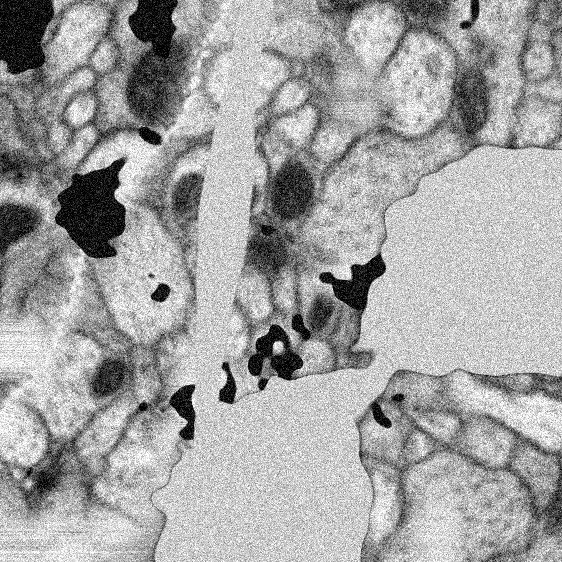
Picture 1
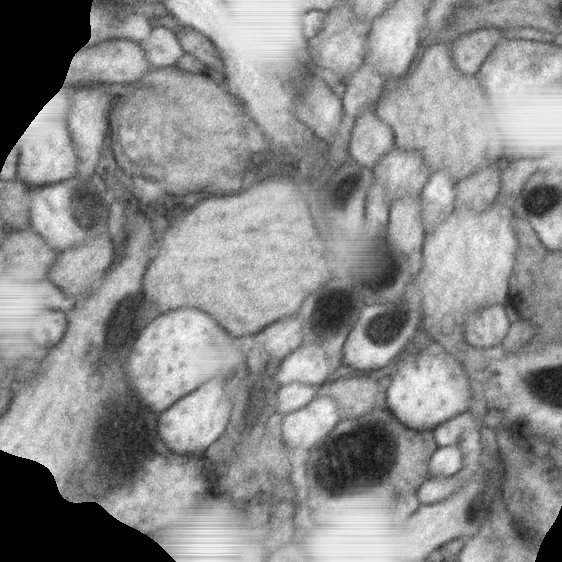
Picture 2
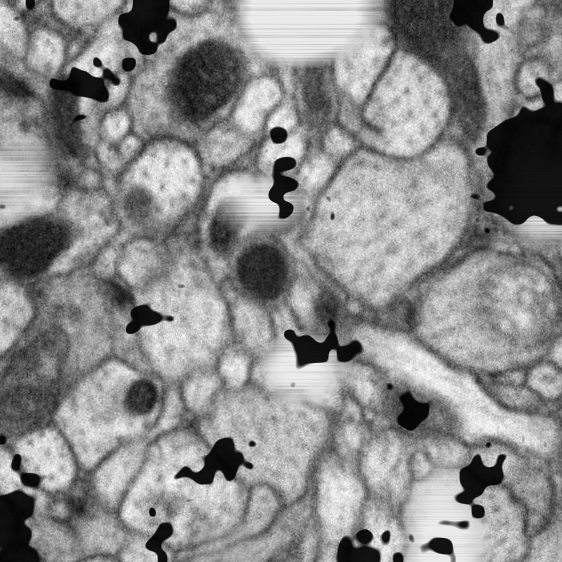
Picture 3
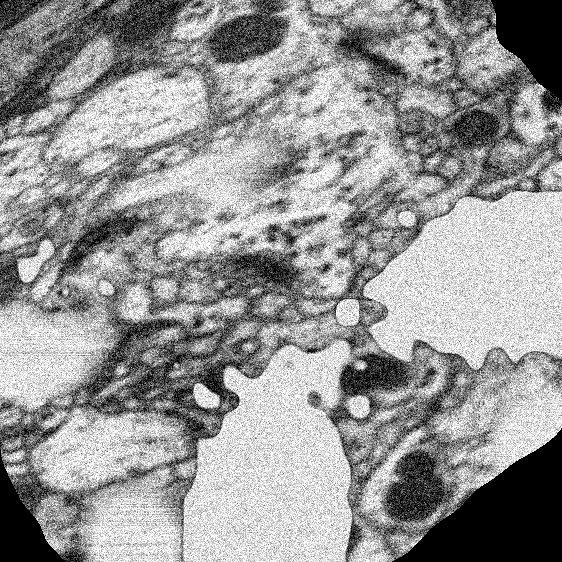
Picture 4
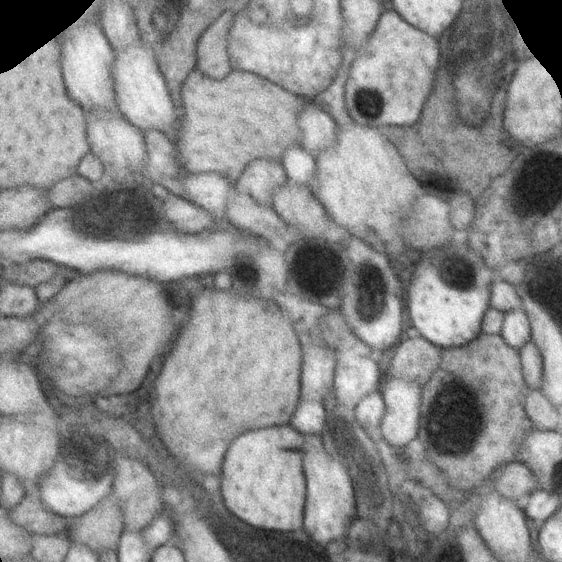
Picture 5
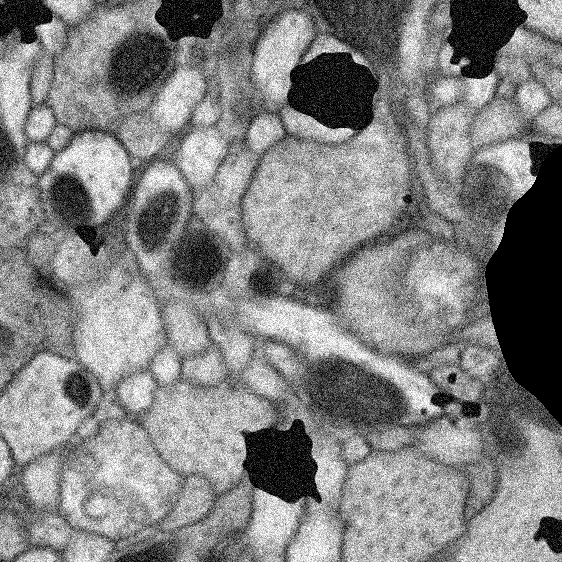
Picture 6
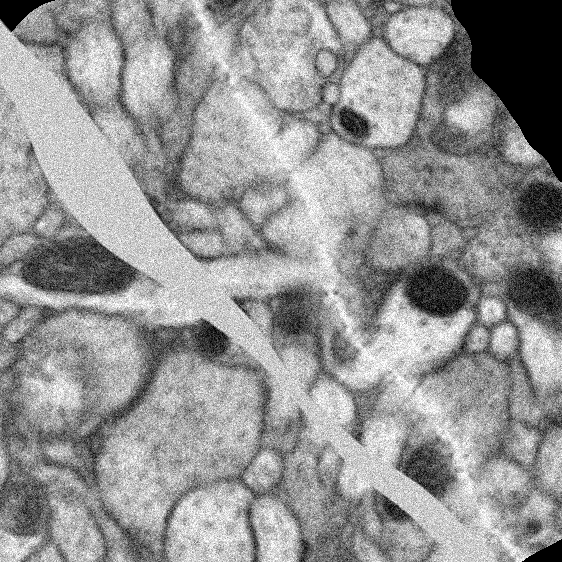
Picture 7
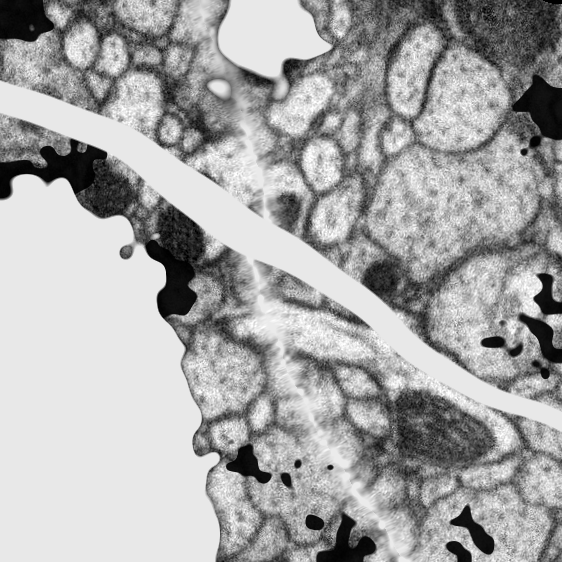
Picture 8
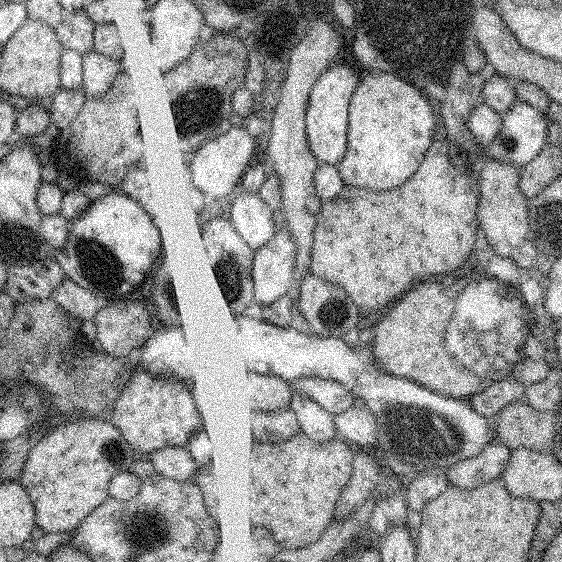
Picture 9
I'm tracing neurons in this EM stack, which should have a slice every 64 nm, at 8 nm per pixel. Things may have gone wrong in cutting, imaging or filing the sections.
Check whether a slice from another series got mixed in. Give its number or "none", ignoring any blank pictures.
4

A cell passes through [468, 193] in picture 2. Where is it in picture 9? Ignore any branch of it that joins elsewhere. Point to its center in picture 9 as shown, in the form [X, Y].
[175, 464]

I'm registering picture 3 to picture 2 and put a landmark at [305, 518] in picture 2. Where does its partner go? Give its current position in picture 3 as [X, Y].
[222, 11]

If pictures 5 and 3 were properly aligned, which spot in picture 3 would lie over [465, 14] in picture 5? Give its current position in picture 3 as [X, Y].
[17, 432]

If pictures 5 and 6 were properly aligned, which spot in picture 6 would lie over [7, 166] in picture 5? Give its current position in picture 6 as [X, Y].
[430, 484]

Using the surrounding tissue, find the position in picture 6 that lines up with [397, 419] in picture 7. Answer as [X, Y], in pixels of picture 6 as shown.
[150, 123]

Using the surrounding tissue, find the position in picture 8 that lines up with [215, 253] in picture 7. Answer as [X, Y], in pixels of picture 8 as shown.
[356, 371]

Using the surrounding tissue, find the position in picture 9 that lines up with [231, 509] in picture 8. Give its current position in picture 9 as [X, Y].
[191, 529]

